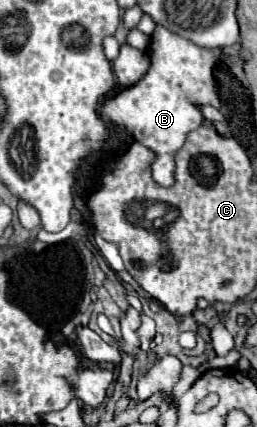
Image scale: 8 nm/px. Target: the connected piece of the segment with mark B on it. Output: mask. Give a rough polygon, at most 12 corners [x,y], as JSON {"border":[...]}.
{"border":[[157,27],[145,77],[103,113],[157,153],[173,185],[173,155],[219,107],[221,51]]}

